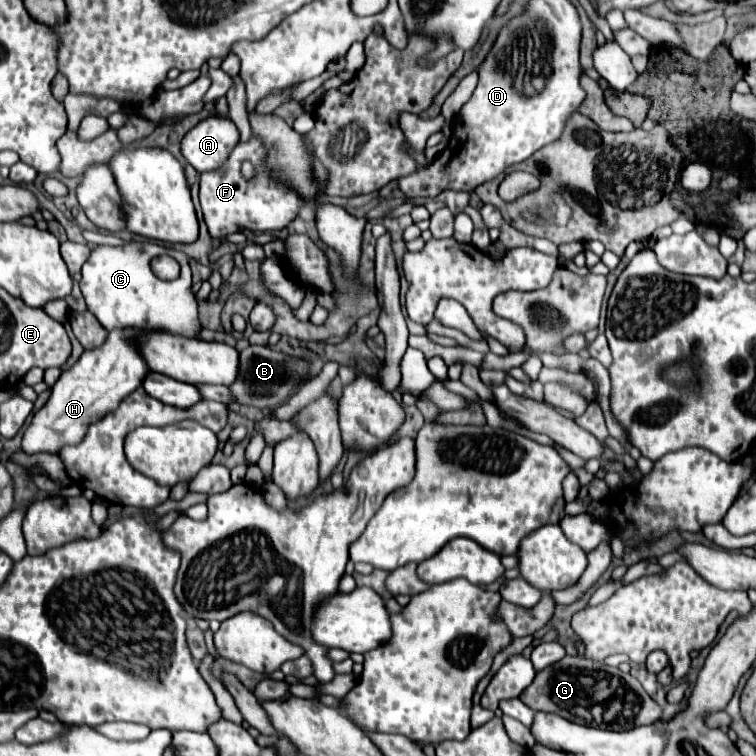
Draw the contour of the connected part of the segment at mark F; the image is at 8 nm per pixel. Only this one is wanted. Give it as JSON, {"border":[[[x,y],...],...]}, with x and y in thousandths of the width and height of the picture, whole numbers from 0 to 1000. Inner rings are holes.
{"border":[[[333,180],[325,190],[315,190],[299,217],[288,228],[267,230],[265,235],[265,272],[270,280],[270,291],[275,296],[275,304],[280,315],[294,315],[299,310],[315,307],[315,299],[325,299],[331,304],[347,304],[347,307],[365,307],[384,296],[384,291],[392,286],[392,280],[405,270],[399,262],[394,262],[381,243],[365,243],[365,238],[357,233],[357,228],[349,220],[352,196],[347,188]],[[323,212],[331,212],[339,222],[336,238],[323,238],[317,230],[317,220]]]}

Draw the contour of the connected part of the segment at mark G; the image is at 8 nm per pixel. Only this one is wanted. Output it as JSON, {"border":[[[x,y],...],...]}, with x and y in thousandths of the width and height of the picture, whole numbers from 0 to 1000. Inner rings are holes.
{"border":[[[746,868],[738,878],[728,878],[728,884],[709,889],[706,902],[688,923],[709,942],[730,942],[754,955],[802,966],[831,966],[876,952],[873,934],[854,918],[836,892],[770,868]]]}

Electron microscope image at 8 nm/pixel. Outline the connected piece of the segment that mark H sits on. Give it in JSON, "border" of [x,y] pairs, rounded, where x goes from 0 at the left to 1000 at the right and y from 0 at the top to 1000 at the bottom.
{"border":[[[153,434],[153,437],[148,437],[132,460],[114,463],[93,489],[82,492],[77,505],[69,511],[69,521],[66,521],[61,537],[45,548],[40,563],[32,571],[29,595],[34,601],[53,601],[53,598],[77,601],[77,593],[82,593],[82,587],[103,587],[103,582],[108,577],[114,577],[114,566],[119,561],[124,561],[124,556],[130,556],[130,550],[140,550],[140,545],[148,545],[151,540],[156,540],[156,534],[172,519],[177,519],[183,511],[188,511],[188,503],[196,495],[196,484],[188,476],[188,471],[183,468],[177,452],[172,452],[172,447],[177,447],[183,439],[188,439],[188,437],[183,437],[183,434]]]}

